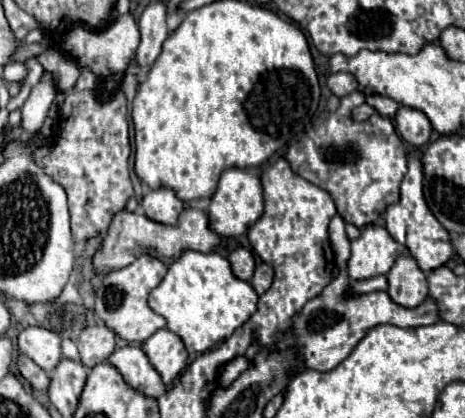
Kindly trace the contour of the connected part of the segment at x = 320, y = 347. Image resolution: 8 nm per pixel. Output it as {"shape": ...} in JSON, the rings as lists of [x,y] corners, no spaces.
{"shape":[[[335,215],[329,225],[329,237],[331,237],[336,265],[339,266],[339,277],[333,279],[319,297],[311,299],[303,307],[303,311],[293,319],[293,331],[285,333],[283,341],[273,345],[275,351],[285,351],[287,347],[299,347],[305,367],[317,369],[317,371],[331,371],[343,359],[347,359],[349,353],[357,347],[357,343],[367,335],[367,331],[377,325],[389,323],[397,327],[421,327],[421,325],[433,325],[439,321],[437,305],[431,297],[427,297],[419,307],[413,307],[413,309],[393,303],[385,291],[345,297],[345,293],[349,291],[346,264],[350,257],[351,241],[347,239],[347,233],[345,233],[345,221],[339,215]]]}

